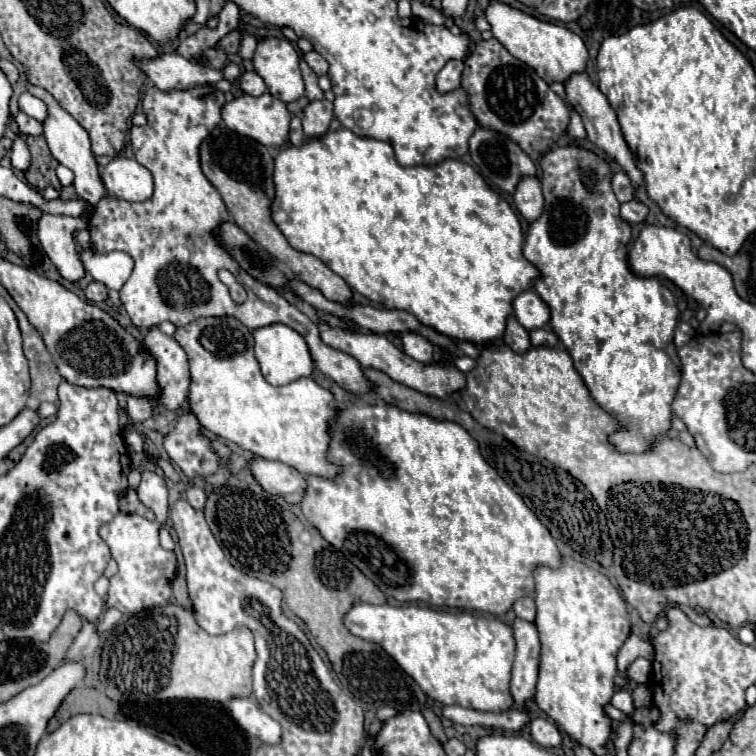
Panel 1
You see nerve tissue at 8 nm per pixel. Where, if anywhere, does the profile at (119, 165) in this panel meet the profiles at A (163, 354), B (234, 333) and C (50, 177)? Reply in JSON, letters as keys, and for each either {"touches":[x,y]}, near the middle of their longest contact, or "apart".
{"A":"apart","B":"apart","C":"apart"}

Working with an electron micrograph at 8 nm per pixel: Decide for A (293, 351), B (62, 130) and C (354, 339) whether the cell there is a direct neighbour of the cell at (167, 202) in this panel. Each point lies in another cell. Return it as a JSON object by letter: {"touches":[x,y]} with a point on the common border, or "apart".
{"A":{"touches":[295,331]},"B":{"touches":[101,199]},"C":{"touches":[339,349]}}

